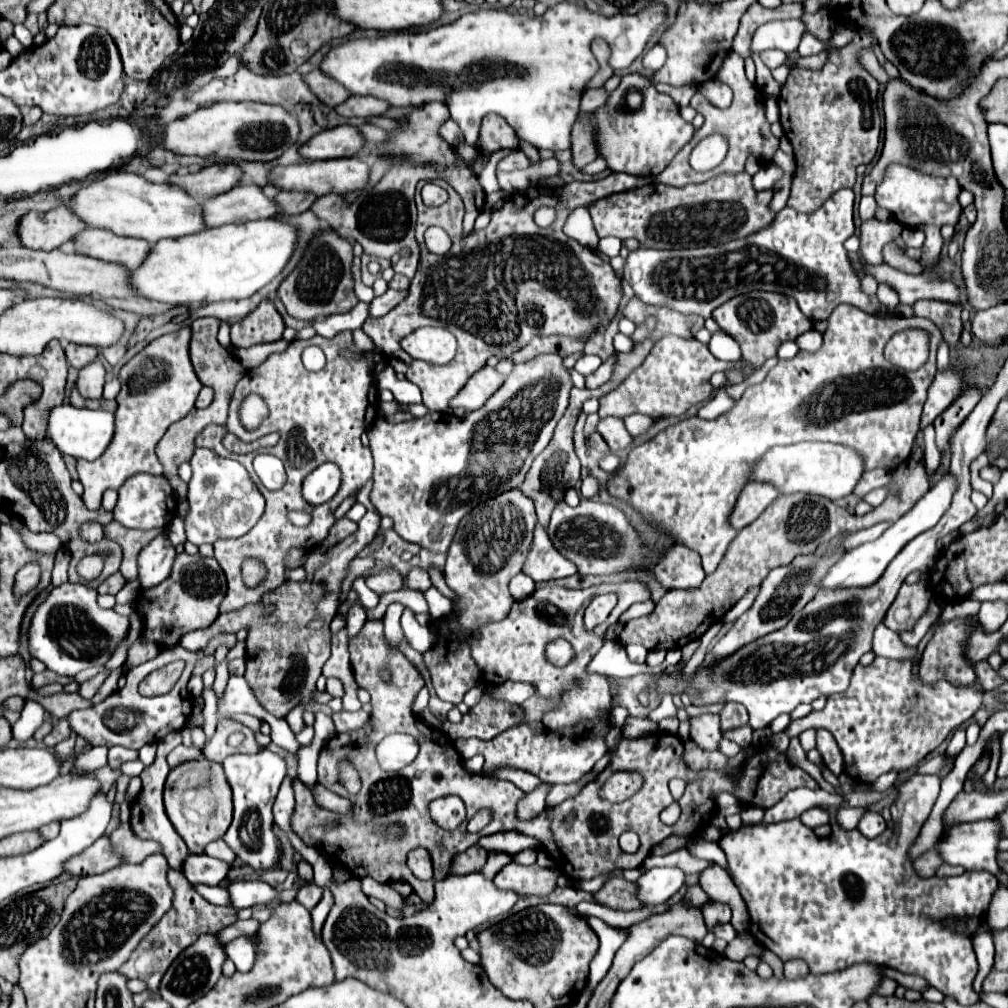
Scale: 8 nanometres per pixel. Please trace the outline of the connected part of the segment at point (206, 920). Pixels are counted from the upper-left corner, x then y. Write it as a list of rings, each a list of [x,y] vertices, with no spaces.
[[[170,869],[167,873],[167,879],[175,891],[173,900],[173,909],[163,915],[163,921],[143,937],[139,947],[131,953],[129,961],[119,967],[119,973],[125,975],[127,979],[141,979],[147,983],[147,991],[159,993],[159,983],[167,971],[167,967],[173,963],[177,953],[181,953],[187,945],[195,943],[201,933],[219,933],[221,929],[233,925],[237,921],[237,911],[227,907],[217,907],[205,901],[195,893],[195,889],[190,885],[182,872]]]

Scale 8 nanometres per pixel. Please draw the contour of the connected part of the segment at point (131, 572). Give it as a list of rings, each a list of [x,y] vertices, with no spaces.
[[[111,521],[105,527],[105,537],[117,541],[123,547],[123,563],[121,563],[121,575],[131,581],[137,579],[137,557],[139,557],[139,549],[143,549],[145,545],[149,545],[157,533],[165,533],[165,529],[149,529],[149,531],[139,531],[139,529],[127,529],[115,521]]]

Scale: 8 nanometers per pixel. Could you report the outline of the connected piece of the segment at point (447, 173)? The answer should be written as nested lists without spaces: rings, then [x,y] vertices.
[[[441,167],[439,177],[443,177],[461,197],[465,203],[465,231],[473,231],[473,223],[477,219],[477,213],[483,211],[485,203],[485,191],[481,189],[475,173],[467,167],[453,169],[453,167]]]

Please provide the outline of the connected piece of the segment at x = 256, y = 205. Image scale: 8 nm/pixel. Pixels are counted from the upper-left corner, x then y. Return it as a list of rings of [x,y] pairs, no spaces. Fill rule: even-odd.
[[[255,183],[237,185],[235,189],[219,197],[207,199],[205,203],[207,203],[207,225],[209,227],[281,215],[279,203],[265,197],[263,189]]]

